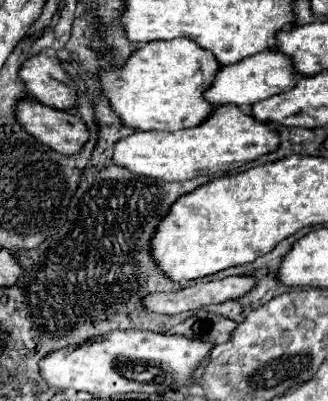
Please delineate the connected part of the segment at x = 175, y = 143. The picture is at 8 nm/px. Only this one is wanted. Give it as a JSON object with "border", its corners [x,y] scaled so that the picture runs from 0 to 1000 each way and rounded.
{"border":[[[671,262],[604,317],[555,327],[421,327],[372,347],[348,367],[348,397],[360,411],[396,426],[476,441],[494,451],[573,451],[610,436],[683,436],[701,431],[805,382],[829,382],[854,367],[848,317],[780,302],[762,277],[720,262]]]}

